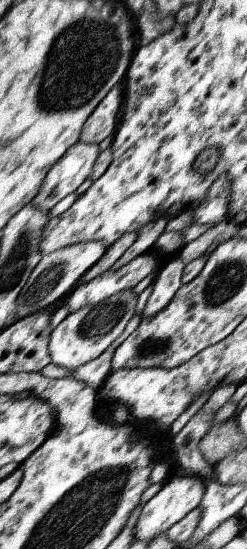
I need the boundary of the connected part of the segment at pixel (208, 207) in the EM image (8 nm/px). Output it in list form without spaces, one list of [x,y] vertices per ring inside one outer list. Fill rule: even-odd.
[[[220,176],[210,186],[206,199],[193,211],[196,222],[216,225],[224,219],[229,219],[228,202],[231,183],[226,176]]]

